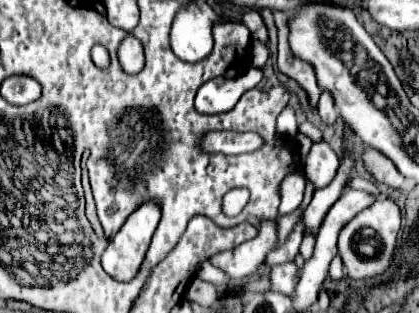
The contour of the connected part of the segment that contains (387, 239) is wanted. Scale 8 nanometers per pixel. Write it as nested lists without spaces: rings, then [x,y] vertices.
[[[391,198],[375,200],[369,208],[357,214],[343,228],[343,232],[339,234],[339,244],[337,244],[349,278],[367,280],[367,278],[383,276],[393,266],[393,252],[397,246],[399,228],[401,228],[401,212]]]

